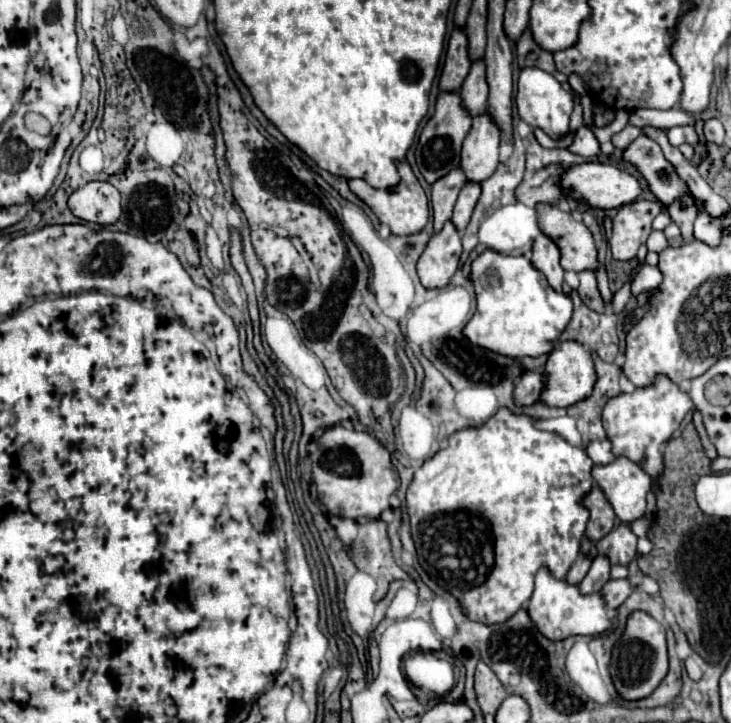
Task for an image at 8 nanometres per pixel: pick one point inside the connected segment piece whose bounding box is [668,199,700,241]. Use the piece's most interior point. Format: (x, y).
(684, 217)

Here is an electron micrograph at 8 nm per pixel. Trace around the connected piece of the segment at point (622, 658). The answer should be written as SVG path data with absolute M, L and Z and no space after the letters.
M642 611L632 613L628 617L628 625L626 625L626 631L622 633L620 643L612 651L610 673L612 673L612 679L614 679L618 693L624 699L636 701L636 699L648 697L668 673L668 653L666 653L664 627Z

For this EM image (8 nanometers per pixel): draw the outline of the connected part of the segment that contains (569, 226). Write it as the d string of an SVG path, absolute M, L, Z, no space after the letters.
M538 205L540 229L556 241L562 253L562 267L566 271L596 271L600 267L598 247L590 229L572 219L572 215L554 205Z

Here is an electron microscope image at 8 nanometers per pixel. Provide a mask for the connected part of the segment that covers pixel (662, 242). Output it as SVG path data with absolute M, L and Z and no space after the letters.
M650 233L650 237L648 237L648 251L656 251L656 253L660 253L662 249L666 249L668 247L668 243L666 243L666 237L664 237L664 233Z

